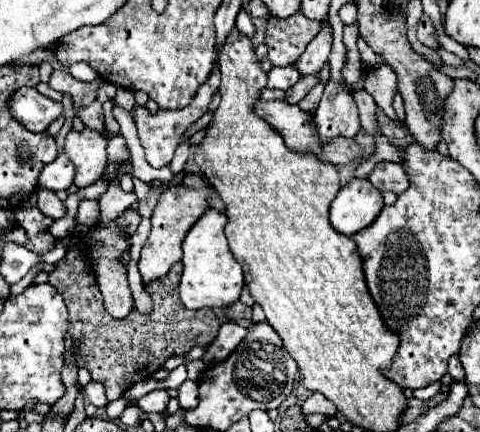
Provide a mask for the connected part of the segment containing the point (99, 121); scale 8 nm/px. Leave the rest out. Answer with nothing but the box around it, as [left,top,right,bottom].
[76,101,110,139]

